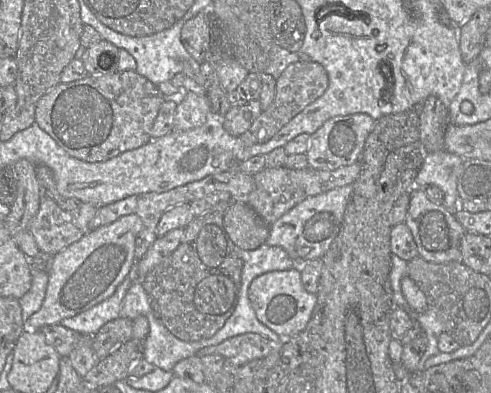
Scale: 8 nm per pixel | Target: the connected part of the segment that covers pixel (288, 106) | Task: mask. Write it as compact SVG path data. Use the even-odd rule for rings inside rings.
M298 61L290 64L276 79L275 97L271 105L262 111L250 128L239 138L245 146L269 141L292 118L323 95L328 85L328 74L321 64L314 61Z

